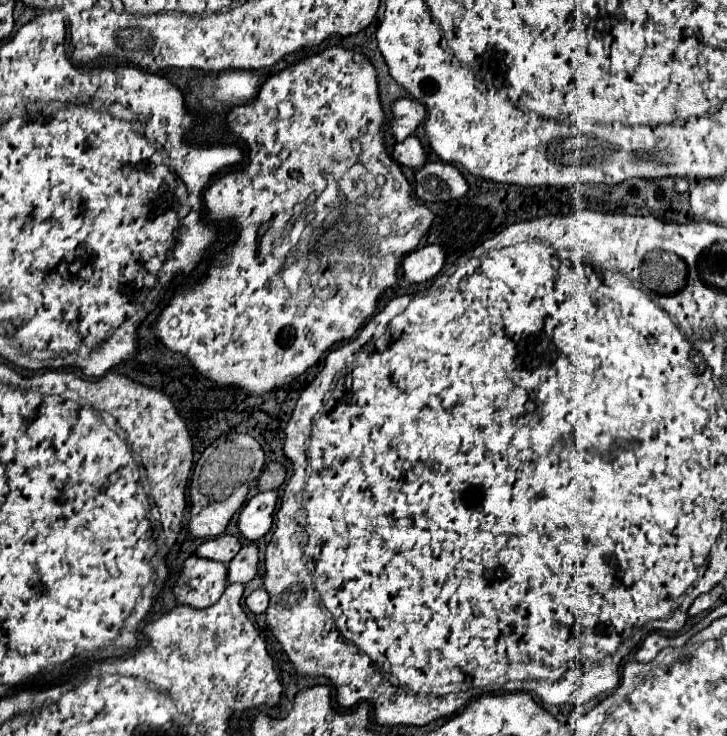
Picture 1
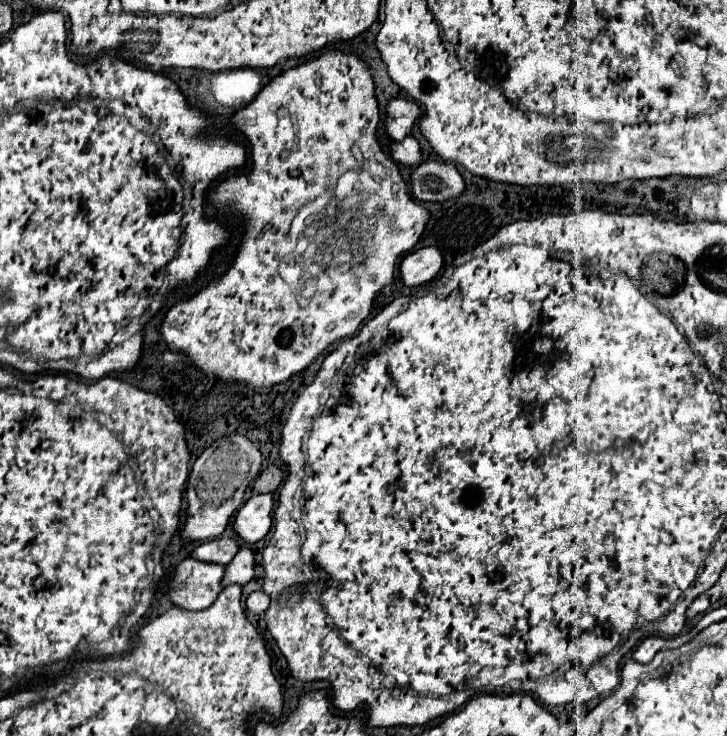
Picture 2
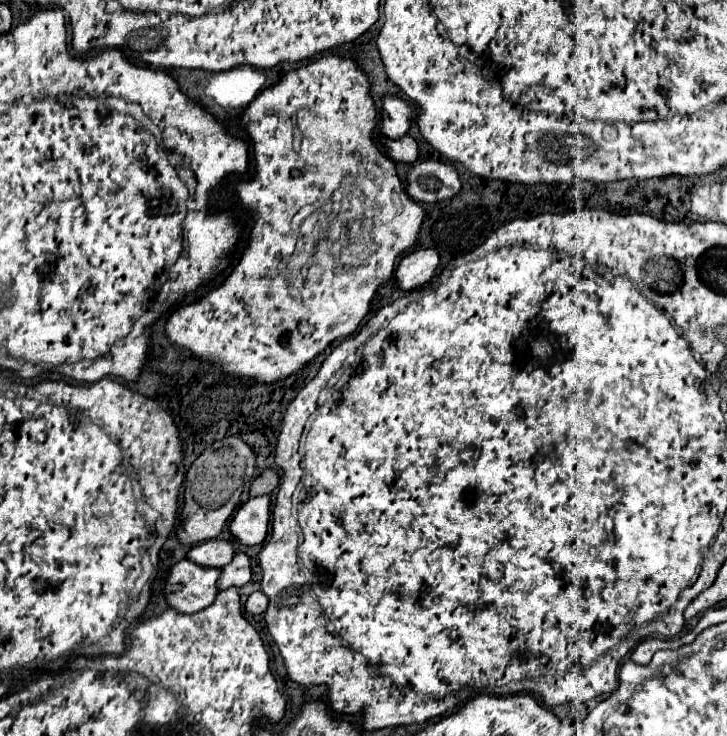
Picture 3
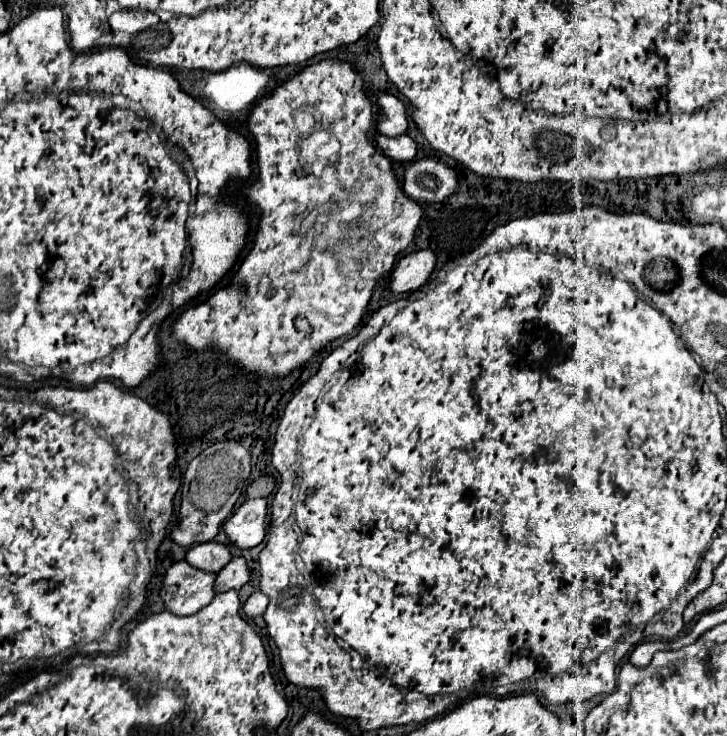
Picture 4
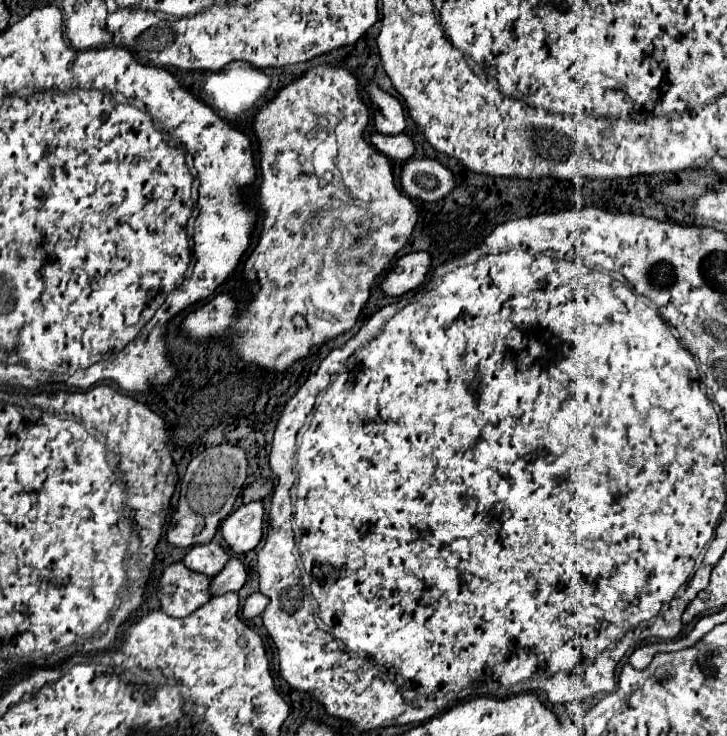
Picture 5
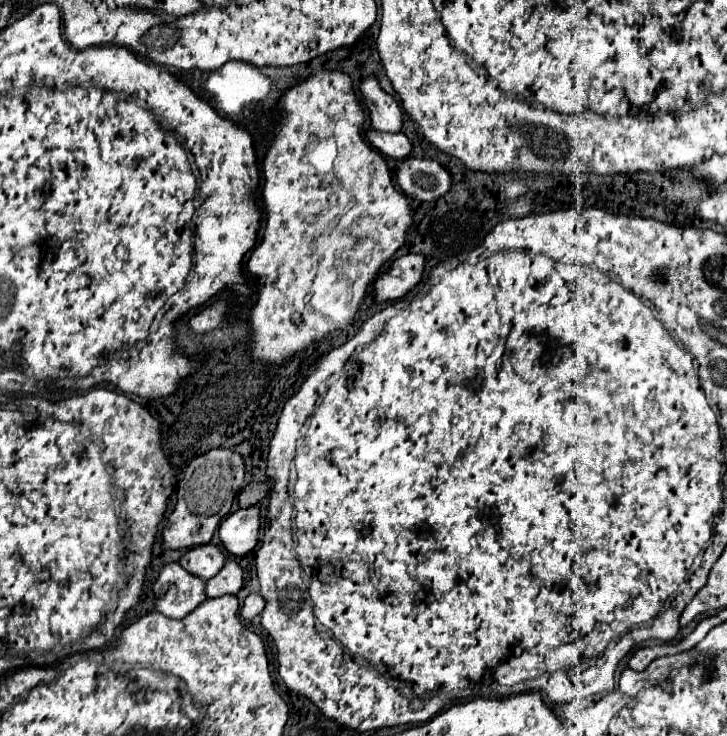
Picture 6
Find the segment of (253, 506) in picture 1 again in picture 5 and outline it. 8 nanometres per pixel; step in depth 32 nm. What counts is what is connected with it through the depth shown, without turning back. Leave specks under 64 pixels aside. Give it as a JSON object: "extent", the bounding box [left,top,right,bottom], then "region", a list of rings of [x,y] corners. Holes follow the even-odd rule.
{"extent":[220,502,262,554],"region":[[[252,502],[232,512],[220,526],[220,534],[226,546],[236,554],[254,550],[262,538],[262,516],[262,502]]]}

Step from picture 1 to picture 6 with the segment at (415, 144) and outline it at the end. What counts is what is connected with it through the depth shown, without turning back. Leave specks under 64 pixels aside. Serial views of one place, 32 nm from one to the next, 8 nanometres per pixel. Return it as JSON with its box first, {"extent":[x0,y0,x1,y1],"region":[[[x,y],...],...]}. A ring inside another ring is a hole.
{"extent":[366,128,412,158],"region":[[[368,128],[366,138],[376,150],[380,150],[390,158],[406,158],[412,152],[412,144],[402,132],[392,134],[392,132],[376,132],[374,128]]]}

